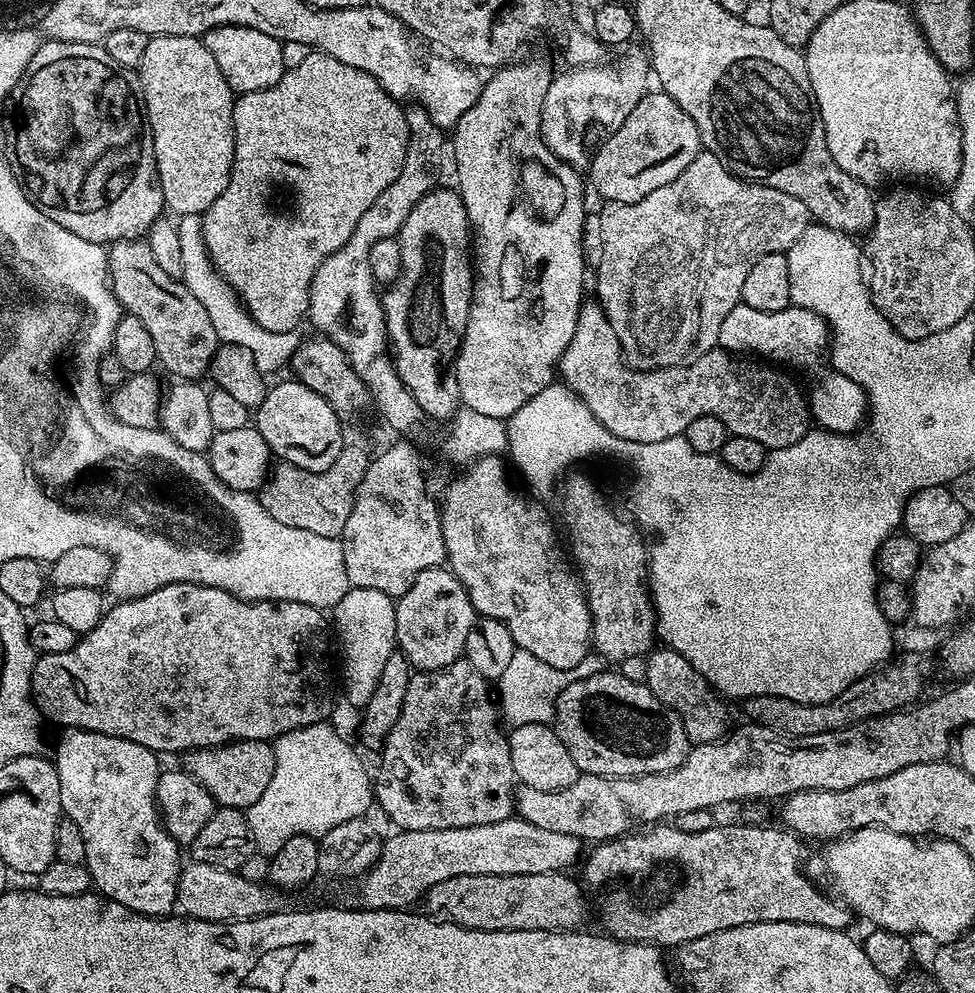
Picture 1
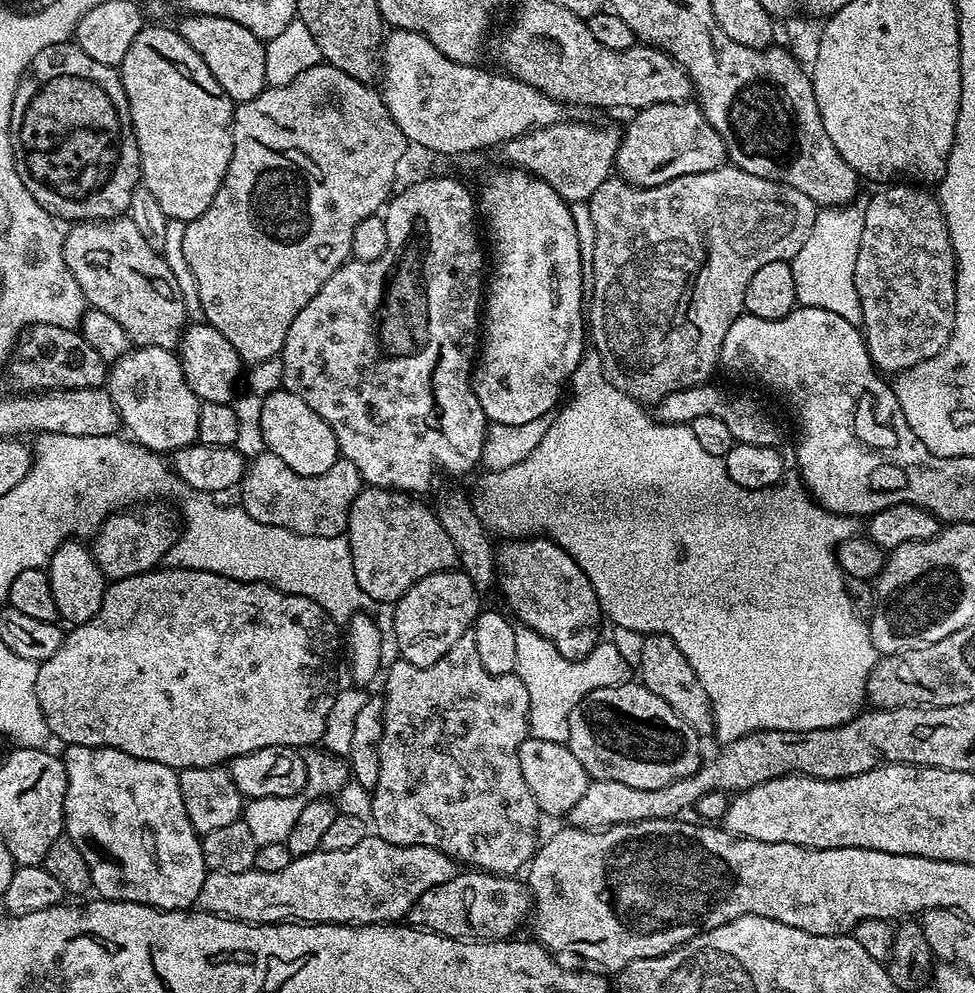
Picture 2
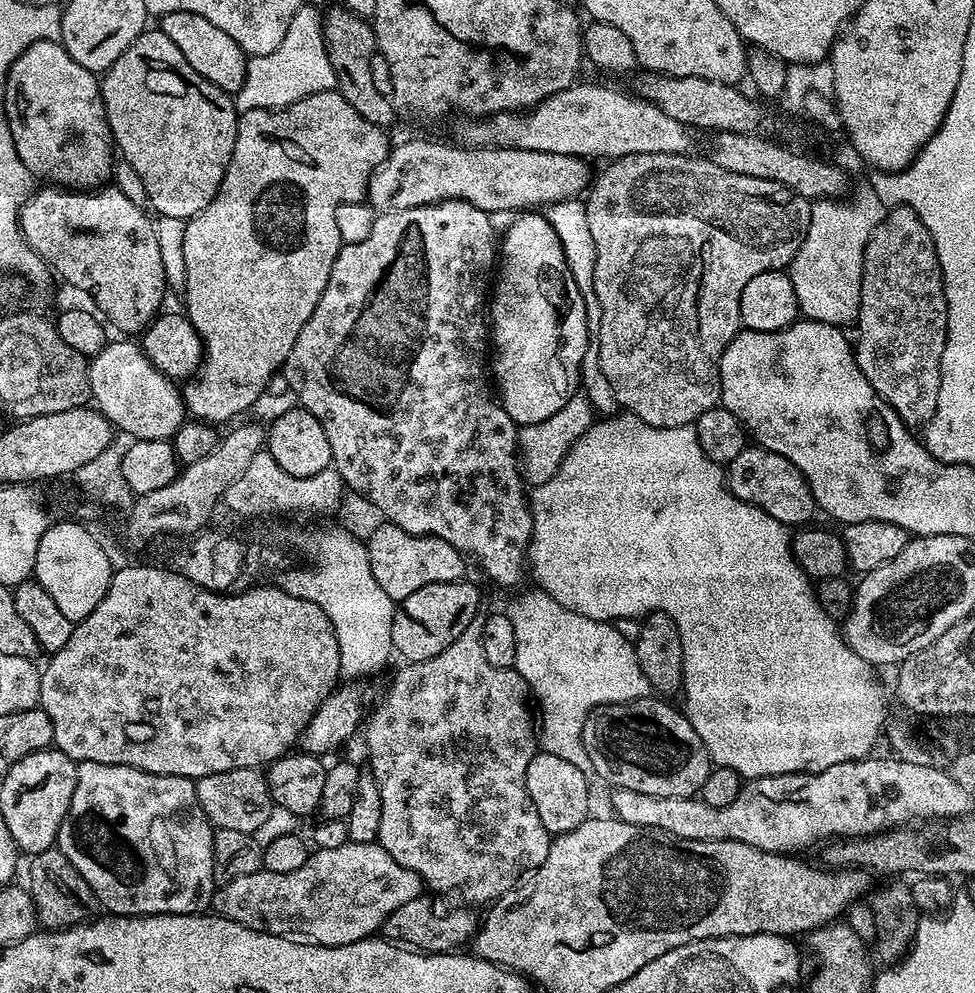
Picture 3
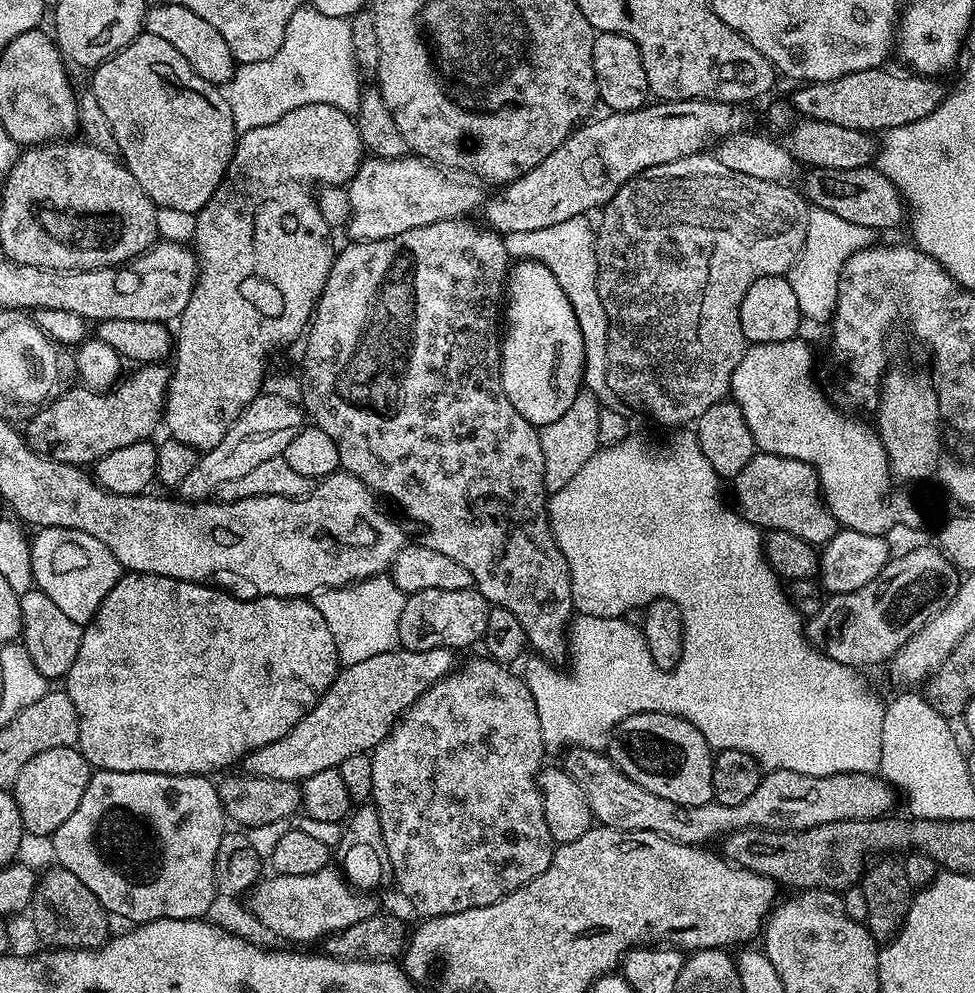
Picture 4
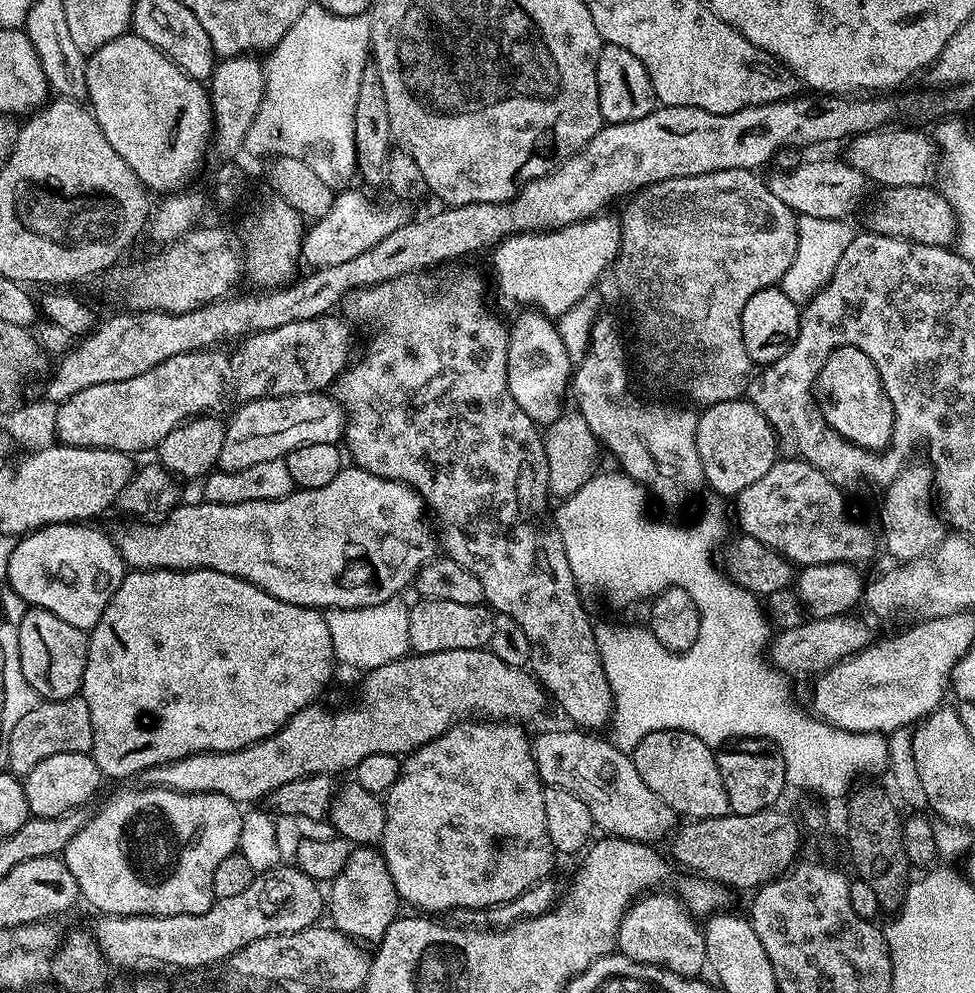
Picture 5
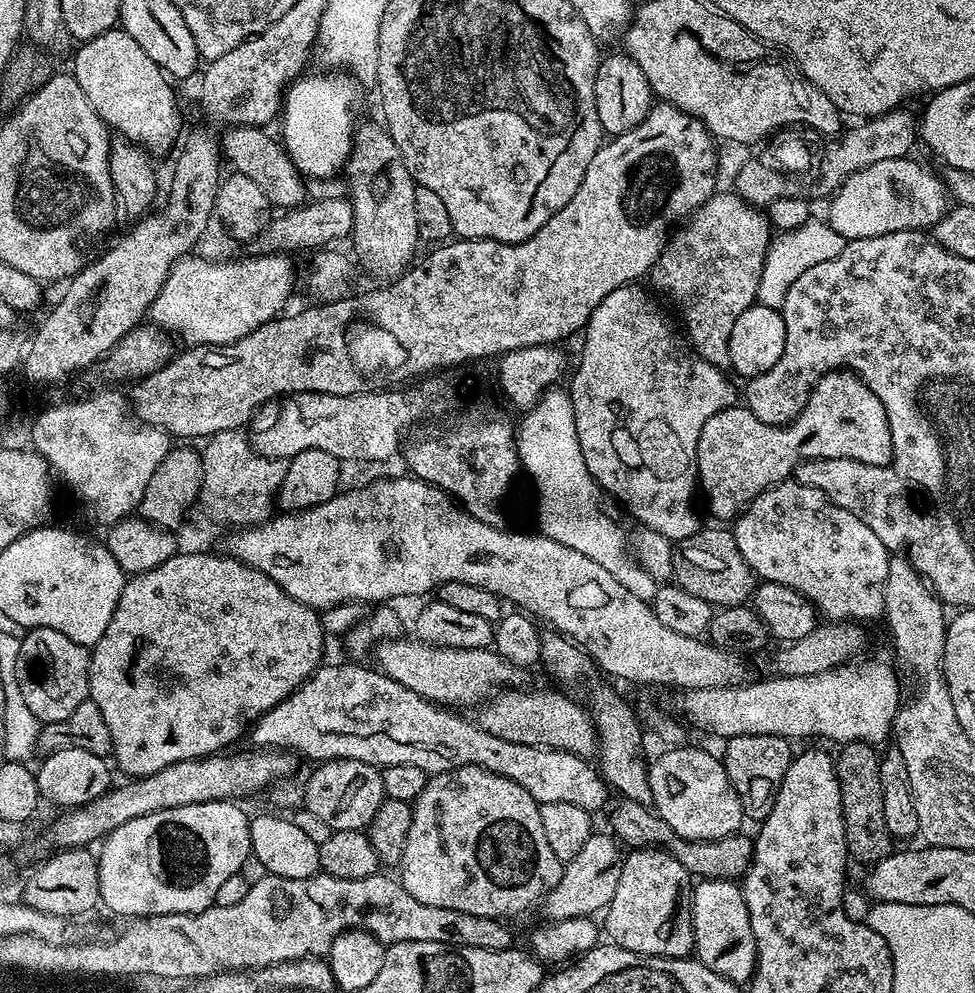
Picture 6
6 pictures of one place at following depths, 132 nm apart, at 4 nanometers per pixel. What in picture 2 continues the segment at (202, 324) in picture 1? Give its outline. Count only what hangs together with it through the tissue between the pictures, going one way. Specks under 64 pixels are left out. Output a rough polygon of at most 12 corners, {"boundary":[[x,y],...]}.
{"boundary":[[127,218],[76,222],[64,261],[139,347],[189,323],[176,272]]}

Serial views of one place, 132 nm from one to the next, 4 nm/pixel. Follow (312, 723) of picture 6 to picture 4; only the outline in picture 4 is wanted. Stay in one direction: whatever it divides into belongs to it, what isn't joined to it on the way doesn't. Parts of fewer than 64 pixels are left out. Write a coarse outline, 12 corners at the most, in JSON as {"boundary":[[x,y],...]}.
{"boundary":[[569,748],[562,767],[609,828],[707,845],[893,811],[870,772],[768,770],[738,806],[682,806]]}

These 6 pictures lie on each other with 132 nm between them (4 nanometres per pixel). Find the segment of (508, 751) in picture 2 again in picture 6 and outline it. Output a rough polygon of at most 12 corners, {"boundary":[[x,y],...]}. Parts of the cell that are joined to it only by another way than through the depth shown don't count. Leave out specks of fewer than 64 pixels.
{"boundary":[[478,764],[411,801],[400,885],[509,918],[554,886],[540,805]]}

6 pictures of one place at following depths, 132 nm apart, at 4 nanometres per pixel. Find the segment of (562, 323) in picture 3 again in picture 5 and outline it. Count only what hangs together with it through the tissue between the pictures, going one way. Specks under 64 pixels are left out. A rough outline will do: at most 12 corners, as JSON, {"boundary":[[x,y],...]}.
{"boundary":[[524,316],[508,389],[537,426],[565,411],[574,361],[557,325]]}

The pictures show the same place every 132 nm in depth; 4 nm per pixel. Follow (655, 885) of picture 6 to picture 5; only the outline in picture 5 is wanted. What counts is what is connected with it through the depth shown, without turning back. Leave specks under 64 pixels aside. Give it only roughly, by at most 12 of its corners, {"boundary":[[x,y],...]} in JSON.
{"boundary":[[648,892],[619,924],[617,951],[699,977],[704,933],[673,893]]}

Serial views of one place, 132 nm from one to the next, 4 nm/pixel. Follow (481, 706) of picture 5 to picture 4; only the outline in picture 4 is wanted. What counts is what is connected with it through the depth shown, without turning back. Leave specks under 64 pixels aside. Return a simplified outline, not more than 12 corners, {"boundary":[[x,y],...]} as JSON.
{"boundary":[[451,648],[341,667],[243,771],[302,782],[371,753],[457,667]]}

